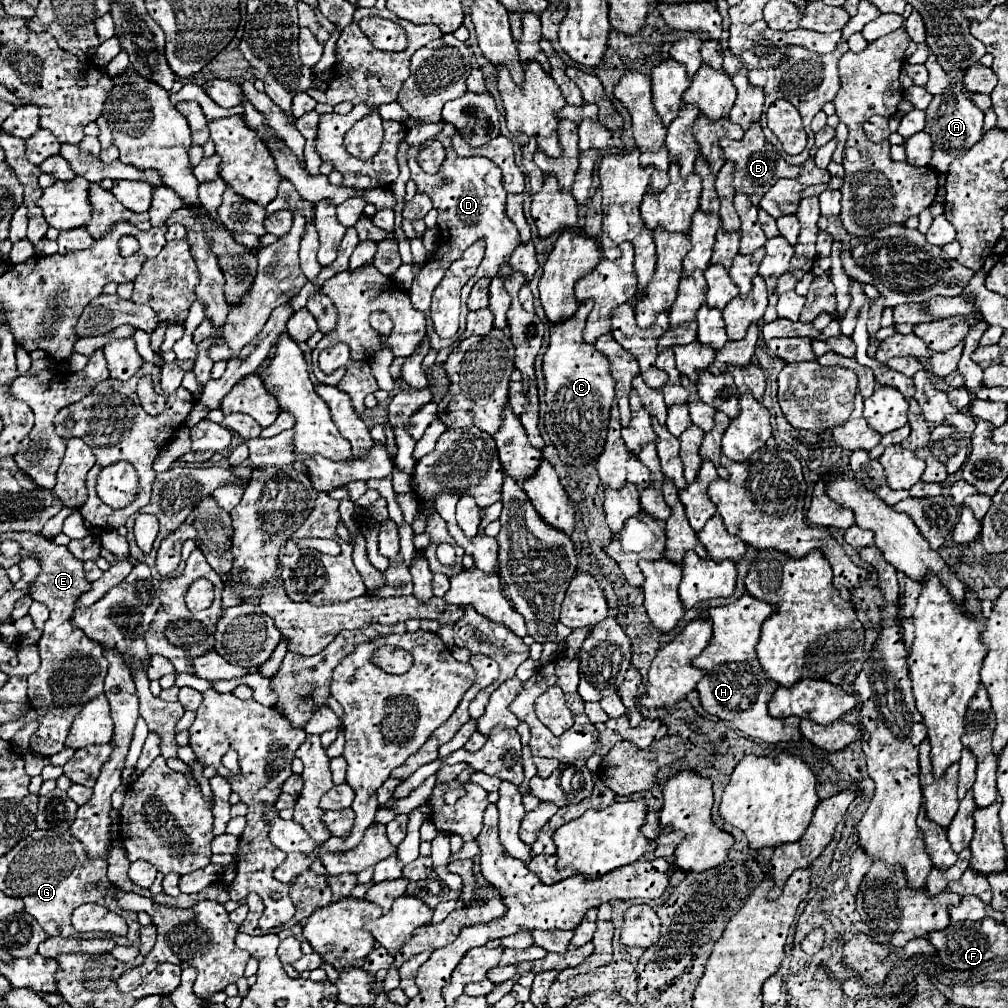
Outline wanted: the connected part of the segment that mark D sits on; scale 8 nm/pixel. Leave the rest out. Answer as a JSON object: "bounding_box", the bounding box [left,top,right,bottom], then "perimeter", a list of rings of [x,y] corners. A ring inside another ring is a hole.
{"bounding_box":[407,123,520,351],"perimeter":[[[444,123],[444,129],[440,133],[434,135],[434,139],[438,139],[444,147],[446,147],[446,161],[440,169],[440,173],[436,175],[429,175],[423,171],[416,161],[420,147],[409,146],[407,152],[407,162],[410,169],[410,179],[416,183],[418,193],[426,193],[432,199],[434,209],[438,209],[438,229],[440,229],[440,243],[438,249],[432,253],[432,261],[440,261],[440,263],[424,263],[420,273],[416,275],[410,293],[412,305],[422,311],[426,315],[426,335],[430,337],[430,345],[434,351],[440,351],[444,347],[454,345],[460,335],[464,333],[462,325],[458,329],[458,333],[450,339],[442,339],[434,327],[432,327],[432,319],[430,319],[430,299],[432,299],[432,291],[438,287],[438,283],[442,281],[446,269],[450,267],[450,263],[454,263],[476,239],[484,239],[486,241],[486,255],[476,271],[476,275],[472,277],[472,281],[466,283],[464,287],[464,297],[462,301],[468,299],[470,289],[474,287],[474,283],[482,277],[492,279],[500,265],[506,263],[510,259],[510,255],[516,251],[516,247],[520,245],[520,235],[514,227],[514,223],[506,217],[506,191],[502,187],[502,173],[500,167],[480,155],[474,157],[458,157],[456,151],[452,149],[452,137],[456,133],[456,127],[452,123]]]}

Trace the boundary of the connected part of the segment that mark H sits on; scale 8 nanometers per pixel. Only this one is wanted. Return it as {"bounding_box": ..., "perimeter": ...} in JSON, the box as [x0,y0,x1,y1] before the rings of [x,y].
{"bounding_box":[692,593,802,743],"perimeter":[[[744,593],[740,599],[736,599],[730,605],[712,607],[710,619],[714,623],[714,637],[692,663],[694,667],[708,673],[696,685],[704,711],[722,721],[730,721],[744,735],[766,741],[766,743],[798,741],[802,738],[798,729],[800,718],[791,716],[787,719],[774,719],[770,717],[768,701],[772,693],[776,691],[778,683],[762,671],[756,659],[756,643],[760,639],[760,625],[772,613],[776,613],[776,609],[778,609],[776,605],[758,601],[748,593]]]}

